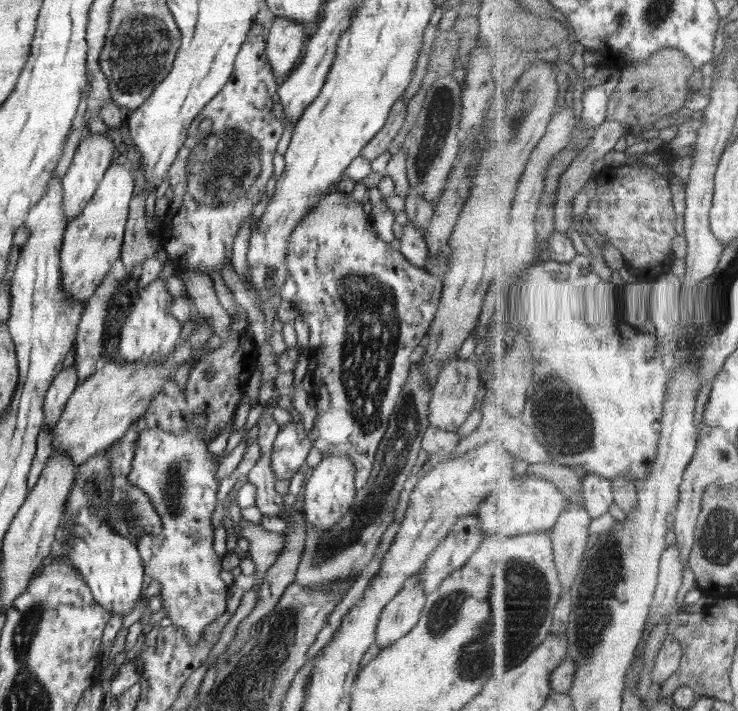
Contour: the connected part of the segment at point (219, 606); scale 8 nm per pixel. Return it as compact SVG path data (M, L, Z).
M198 416L192 422L184 434L172 434L157 427L144 427L136 442L132 470L128 474L128 481L148 494L154 509L160 515L162 525L160 534L142 534L136 542L145 574L161 583L160 601L165 607L166 616L172 620L172 626L181 631L183 640L190 642L190 646L198 644L204 636L204 628L226 612L226 596L230 587L220 575L223 557L217 556L213 548L212 516L220 486L217 469L223 457L216 457L208 451L208 443L200 437L199 431L207 426L207 418L204 420Z

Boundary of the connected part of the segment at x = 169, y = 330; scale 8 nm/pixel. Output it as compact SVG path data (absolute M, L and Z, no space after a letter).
M158 278L146 286L140 293L132 293L136 299L132 306L132 312L126 318L126 324L120 332L120 344L118 354L122 355L124 363L141 363L144 365L160 365L170 359L179 342L182 324L171 314L169 307L175 302L165 280Z

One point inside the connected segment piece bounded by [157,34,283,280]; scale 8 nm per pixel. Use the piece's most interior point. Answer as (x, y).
(218, 177)

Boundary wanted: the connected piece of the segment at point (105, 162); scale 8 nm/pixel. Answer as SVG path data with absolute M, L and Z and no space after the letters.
M108 131L101 134L88 132L86 137L79 141L68 170L62 178L62 209L66 215L66 222L72 221L80 214L84 205L94 196L100 181L102 180L108 166L114 160L114 141L108 136Z

